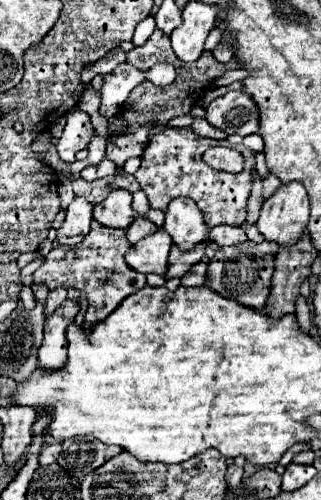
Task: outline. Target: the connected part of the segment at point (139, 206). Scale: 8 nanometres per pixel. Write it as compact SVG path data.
M141 190L133 194L133 210L135 210L139 216L147 216L147 212L149 212L147 196L145 196L145 194L141 194Z

